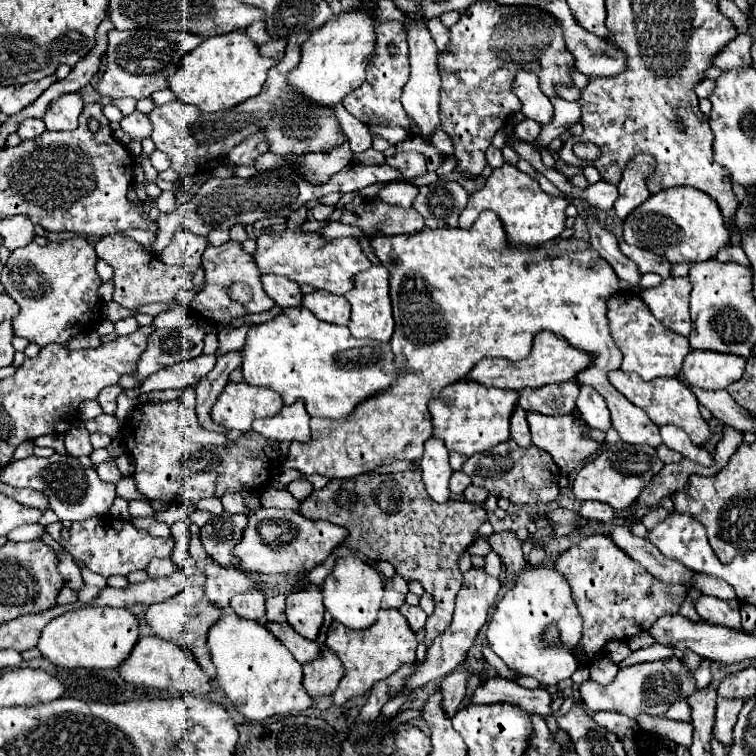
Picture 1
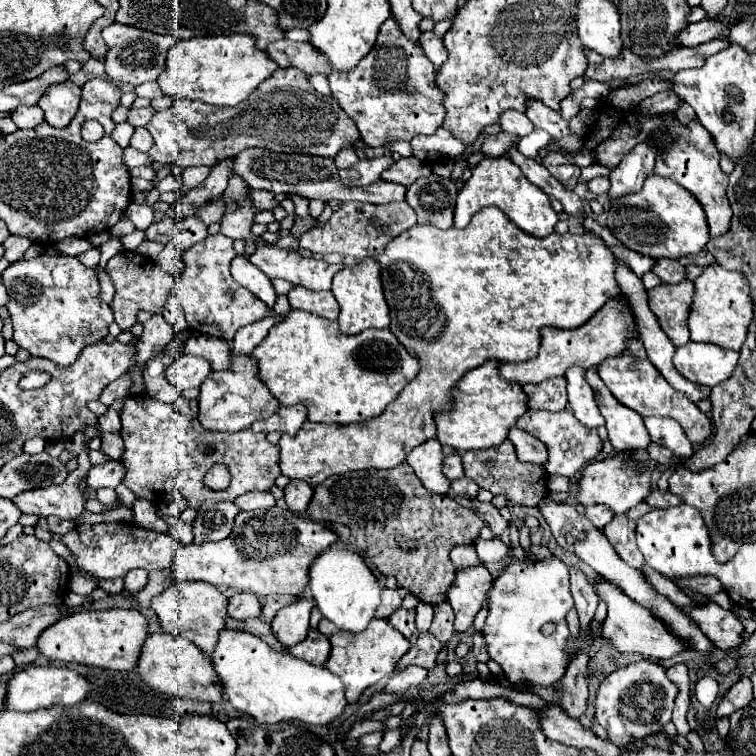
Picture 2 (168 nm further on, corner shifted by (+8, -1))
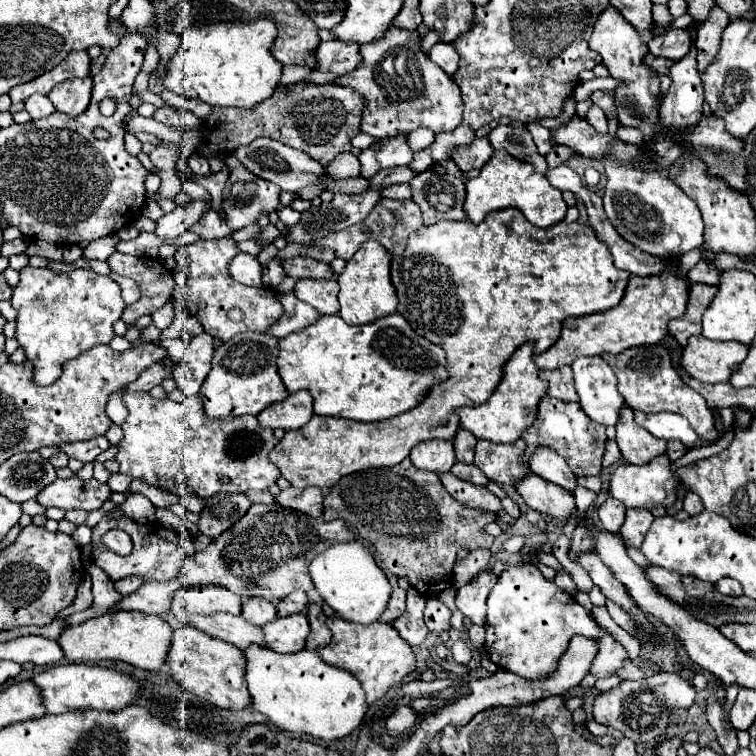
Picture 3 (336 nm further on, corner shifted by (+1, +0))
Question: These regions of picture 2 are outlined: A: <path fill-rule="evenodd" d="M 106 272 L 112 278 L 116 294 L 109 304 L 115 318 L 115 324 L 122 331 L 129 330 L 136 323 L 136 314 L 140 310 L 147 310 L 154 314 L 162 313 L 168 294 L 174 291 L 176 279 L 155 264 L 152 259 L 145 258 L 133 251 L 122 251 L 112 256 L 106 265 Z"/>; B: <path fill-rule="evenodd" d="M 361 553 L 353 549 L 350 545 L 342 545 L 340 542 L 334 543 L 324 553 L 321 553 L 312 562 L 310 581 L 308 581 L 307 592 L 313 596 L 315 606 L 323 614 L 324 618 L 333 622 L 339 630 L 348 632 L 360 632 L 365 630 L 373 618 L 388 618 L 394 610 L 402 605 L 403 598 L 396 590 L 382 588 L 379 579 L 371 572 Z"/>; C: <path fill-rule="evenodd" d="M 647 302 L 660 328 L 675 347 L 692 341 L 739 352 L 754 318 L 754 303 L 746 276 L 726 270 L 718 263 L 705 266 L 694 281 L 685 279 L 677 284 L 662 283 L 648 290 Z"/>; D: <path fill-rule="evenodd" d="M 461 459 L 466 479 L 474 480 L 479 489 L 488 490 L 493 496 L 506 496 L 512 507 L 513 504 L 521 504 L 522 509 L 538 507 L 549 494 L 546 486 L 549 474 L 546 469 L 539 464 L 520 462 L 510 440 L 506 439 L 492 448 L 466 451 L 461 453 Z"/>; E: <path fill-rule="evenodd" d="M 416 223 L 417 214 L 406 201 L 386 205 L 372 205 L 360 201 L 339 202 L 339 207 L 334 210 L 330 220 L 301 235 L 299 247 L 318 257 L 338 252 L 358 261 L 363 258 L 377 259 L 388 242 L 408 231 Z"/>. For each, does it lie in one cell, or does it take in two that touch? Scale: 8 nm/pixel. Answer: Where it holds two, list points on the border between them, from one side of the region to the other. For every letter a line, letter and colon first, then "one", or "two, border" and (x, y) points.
A: one
B: two, border (383, 588), (380, 591), (380, 601), (374, 612), (375, 616)
C: two, border (693, 281), (692, 299), (686, 318), (690, 340)
D: one
E: one

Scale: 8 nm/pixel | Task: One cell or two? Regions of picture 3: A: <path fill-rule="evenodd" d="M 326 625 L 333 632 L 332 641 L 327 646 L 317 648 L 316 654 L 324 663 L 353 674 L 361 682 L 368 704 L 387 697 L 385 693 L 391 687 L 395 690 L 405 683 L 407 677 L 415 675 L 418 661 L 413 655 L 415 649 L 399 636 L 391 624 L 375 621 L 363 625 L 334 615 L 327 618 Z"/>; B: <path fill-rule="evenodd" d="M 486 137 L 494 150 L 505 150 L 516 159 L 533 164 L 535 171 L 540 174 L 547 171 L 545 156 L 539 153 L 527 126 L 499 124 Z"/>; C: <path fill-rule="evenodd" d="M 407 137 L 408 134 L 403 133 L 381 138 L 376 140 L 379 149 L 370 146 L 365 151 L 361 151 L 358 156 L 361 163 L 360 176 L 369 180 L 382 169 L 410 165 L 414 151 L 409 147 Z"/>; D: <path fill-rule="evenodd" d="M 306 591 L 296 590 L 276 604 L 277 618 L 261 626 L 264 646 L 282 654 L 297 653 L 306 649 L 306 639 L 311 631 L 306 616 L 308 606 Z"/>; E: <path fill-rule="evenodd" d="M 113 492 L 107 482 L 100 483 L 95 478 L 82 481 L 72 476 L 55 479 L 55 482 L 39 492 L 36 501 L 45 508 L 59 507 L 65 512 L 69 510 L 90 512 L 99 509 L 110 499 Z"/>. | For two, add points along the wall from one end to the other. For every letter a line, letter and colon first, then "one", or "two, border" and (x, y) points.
A: one
B: one
C: one
D: two, border (305, 614), (295, 613), (288, 616), (277, 616)
E: one

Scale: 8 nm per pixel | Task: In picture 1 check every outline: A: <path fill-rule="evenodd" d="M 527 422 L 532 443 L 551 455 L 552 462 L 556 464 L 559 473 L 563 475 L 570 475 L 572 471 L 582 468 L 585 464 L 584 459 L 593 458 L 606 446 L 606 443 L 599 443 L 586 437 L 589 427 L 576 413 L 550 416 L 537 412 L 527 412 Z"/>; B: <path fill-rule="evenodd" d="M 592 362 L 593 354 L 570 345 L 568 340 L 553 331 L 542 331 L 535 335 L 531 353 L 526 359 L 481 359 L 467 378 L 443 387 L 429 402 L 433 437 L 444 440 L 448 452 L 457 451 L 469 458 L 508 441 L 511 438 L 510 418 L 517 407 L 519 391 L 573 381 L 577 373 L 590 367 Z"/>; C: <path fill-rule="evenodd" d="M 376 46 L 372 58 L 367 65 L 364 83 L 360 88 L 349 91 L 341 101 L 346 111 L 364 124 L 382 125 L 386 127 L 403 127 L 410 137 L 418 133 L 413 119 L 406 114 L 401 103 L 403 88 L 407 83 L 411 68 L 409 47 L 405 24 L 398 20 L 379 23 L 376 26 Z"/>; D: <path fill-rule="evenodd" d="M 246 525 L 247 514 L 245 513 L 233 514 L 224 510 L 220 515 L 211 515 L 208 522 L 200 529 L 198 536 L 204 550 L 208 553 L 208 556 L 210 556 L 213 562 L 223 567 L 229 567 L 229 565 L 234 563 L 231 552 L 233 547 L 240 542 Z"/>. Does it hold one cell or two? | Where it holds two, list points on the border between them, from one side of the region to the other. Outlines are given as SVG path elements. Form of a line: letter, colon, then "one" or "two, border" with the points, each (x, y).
A: one
B: two, border (466, 378), (476, 380), (485, 386), (508, 388), (518, 392)
C: one
D: one

